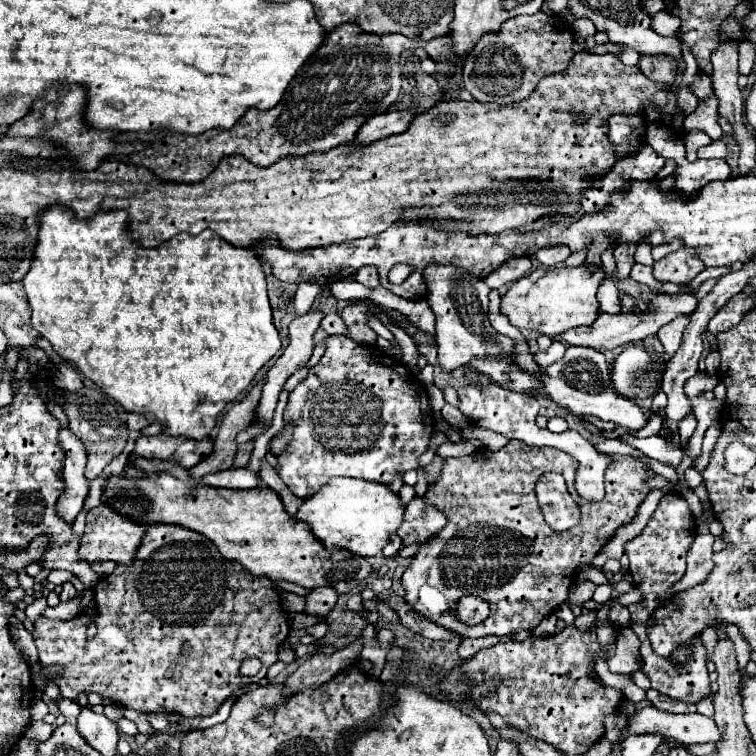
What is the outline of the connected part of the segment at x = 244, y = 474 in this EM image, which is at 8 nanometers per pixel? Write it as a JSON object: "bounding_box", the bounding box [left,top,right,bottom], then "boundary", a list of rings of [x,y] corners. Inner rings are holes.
{"bounding_box":[201,467,259,489],"boundary":[[[247,467],[243,469],[225,469],[213,475],[205,475],[201,483],[211,485],[211,487],[227,487],[227,489],[255,489],[259,485],[257,477],[253,471]]]}

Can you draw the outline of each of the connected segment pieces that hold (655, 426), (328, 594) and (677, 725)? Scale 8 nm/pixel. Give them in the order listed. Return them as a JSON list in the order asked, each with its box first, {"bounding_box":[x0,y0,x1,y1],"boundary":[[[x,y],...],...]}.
[{"bounding_box":[634,413,662,438],"boundary":[[[658,413],[649,416],[648,423],[645,427],[638,430],[634,435],[639,438],[646,438],[652,435],[657,435],[662,427],[662,418]]]},{"bounding_box":[304,587,337,615],"boundary":[[[319,587],[311,589],[305,597],[306,607],[304,613],[309,615],[325,615],[337,603],[337,591],[333,587]]]},{"bounding_box":[617,705,721,745],"boundary":[[[653,705],[649,707],[643,707],[643,709],[637,709],[625,729],[621,731],[621,739],[617,743],[621,743],[623,739],[627,739],[629,735],[643,735],[643,733],[659,733],[659,735],[665,735],[665,741],[673,739],[677,743],[683,743],[683,745],[693,745],[693,743],[717,743],[717,739],[721,739],[721,731],[717,729],[717,725],[713,723],[713,719],[709,717],[703,717],[699,713],[685,713],[685,715],[675,715],[675,713],[667,713],[667,711],[661,711]]]}]

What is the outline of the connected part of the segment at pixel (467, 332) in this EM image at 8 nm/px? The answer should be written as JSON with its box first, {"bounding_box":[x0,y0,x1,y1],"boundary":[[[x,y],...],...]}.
{"bounding_box":[425,265,517,371],"boundary":[[[429,265],[425,269],[425,279],[429,283],[427,301],[437,317],[437,361],[443,371],[453,371],[457,367],[467,367],[471,359],[487,359],[497,355],[513,355],[517,351],[517,345],[507,335],[497,333],[489,319],[487,319],[487,307],[489,307],[489,287],[469,275],[465,269],[457,269],[453,265]]]}

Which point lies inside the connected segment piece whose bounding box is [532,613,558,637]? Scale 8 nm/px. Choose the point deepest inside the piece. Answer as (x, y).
(547, 626)

